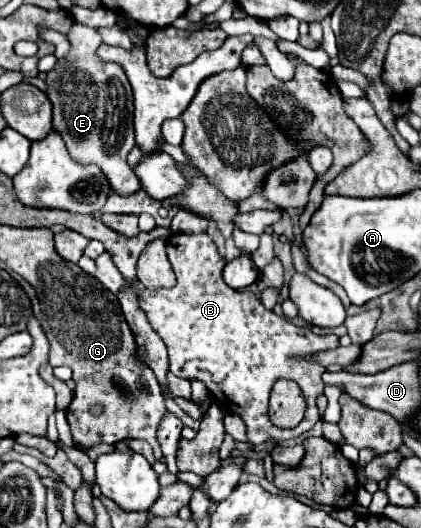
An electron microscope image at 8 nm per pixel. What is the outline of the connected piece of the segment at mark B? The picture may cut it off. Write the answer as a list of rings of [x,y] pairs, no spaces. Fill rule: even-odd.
[[[172,234],[168,238],[168,260],[176,274],[176,286],[170,290],[158,290],[148,292],[140,284],[140,308],[148,314],[148,320],[152,328],[158,332],[158,336],[164,340],[168,348],[168,362],[170,372],[192,380],[198,378],[206,384],[210,394],[214,396],[216,404],[228,412],[238,414],[246,424],[246,436],[250,444],[262,444],[266,440],[288,440],[296,438],[302,432],[310,430],[318,420],[320,412],[316,406],[316,398],[324,392],[324,382],[320,380],[324,368],[318,364],[308,362],[296,362],[292,356],[302,356],[310,352],[330,350],[338,348],[338,336],[316,336],[310,328],[300,328],[288,322],[282,316],[276,316],[272,310],[266,310],[262,302],[248,290],[238,292],[222,282],[222,270],[226,264],[225,259],[218,256],[216,244],[208,234]],[[276,380],[294,380],[298,386],[302,386],[302,394],[306,401],[304,420],[296,428],[278,428],[268,418],[268,396]]]

